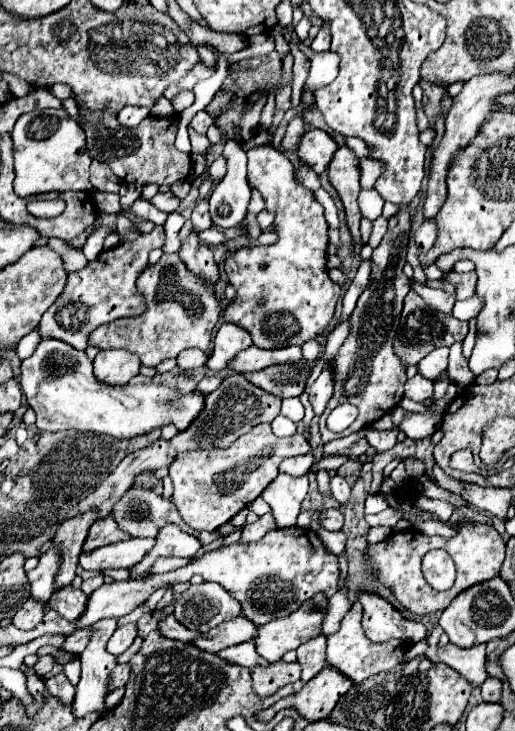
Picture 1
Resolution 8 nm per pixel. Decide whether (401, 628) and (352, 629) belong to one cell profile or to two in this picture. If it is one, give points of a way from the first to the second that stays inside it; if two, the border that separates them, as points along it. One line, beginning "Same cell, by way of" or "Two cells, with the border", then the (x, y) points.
Two cells, with the border (358, 601), (360, 601), (363, 608), (361, 623), (365, 635), (372, 642), (380, 643), (398, 639), (408, 644)

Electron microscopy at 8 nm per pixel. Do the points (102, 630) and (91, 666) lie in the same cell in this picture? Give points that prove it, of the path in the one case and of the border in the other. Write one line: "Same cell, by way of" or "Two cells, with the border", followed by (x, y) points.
Same cell, by way of (96, 648)

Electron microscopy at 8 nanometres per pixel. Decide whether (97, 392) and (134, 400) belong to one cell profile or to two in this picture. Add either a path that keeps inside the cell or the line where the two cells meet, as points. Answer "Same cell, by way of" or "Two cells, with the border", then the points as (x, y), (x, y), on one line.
Same cell, by way of (116, 395)

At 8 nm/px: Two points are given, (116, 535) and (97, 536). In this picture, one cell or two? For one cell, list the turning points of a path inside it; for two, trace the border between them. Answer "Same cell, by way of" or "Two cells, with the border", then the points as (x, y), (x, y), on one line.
Same cell, by way of (106, 539)

